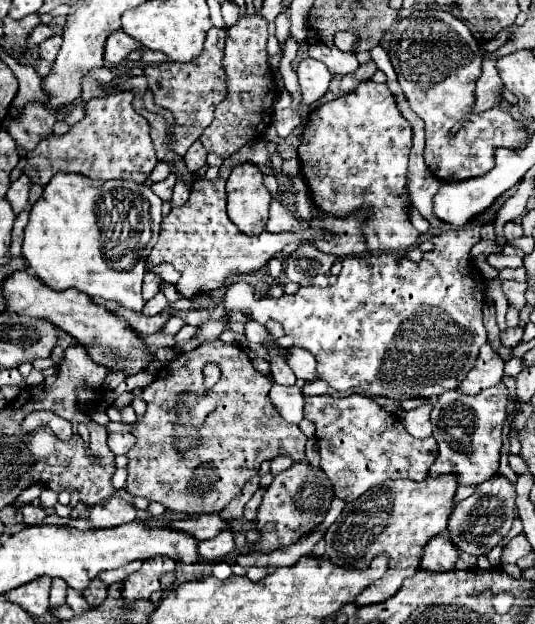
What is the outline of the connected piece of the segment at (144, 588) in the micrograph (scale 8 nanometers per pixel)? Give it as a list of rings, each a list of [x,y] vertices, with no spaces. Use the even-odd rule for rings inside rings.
[[[155,556],[145,560],[145,564],[137,572],[129,574],[129,578],[125,580],[125,602],[149,600],[149,596],[159,590],[159,576],[169,570],[175,570],[175,562],[167,556]]]

